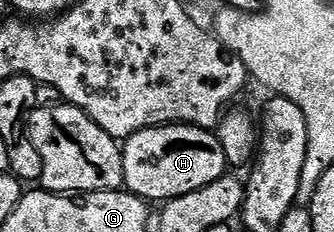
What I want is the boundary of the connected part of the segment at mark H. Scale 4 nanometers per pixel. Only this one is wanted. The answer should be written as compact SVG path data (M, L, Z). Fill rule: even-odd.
M169 123L162 127L147 127L123 140L122 150L124 187L145 201L153 201L152 199L167 201L182 197L186 193L194 193L221 179L229 166L219 138L211 130L194 127L191 123Z

